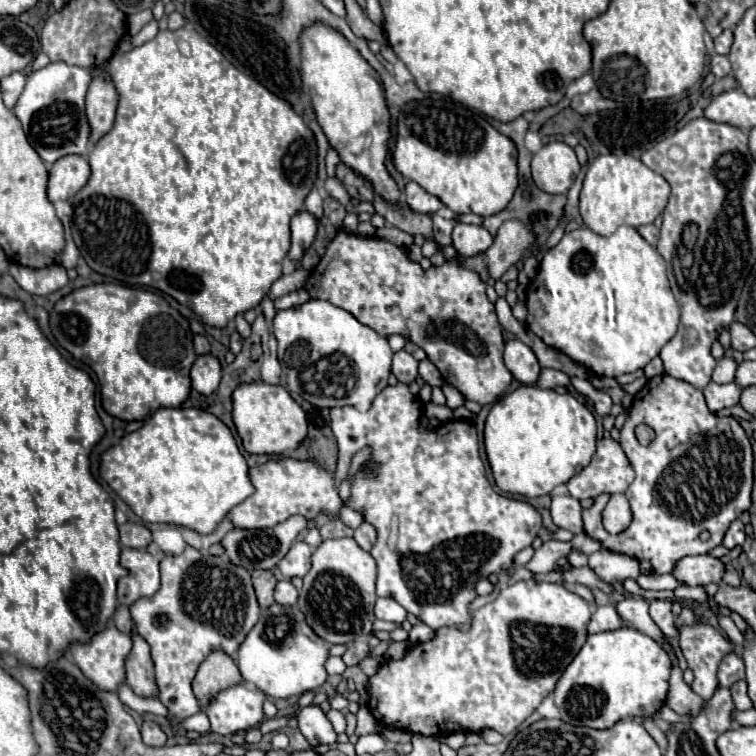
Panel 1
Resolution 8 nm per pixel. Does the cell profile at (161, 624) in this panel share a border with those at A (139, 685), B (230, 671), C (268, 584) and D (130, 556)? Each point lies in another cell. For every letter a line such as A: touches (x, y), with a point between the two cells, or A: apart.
A: touches (151, 660)
B: touches (197, 669)
C: touches (254, 591)
D: touches (157, 589)

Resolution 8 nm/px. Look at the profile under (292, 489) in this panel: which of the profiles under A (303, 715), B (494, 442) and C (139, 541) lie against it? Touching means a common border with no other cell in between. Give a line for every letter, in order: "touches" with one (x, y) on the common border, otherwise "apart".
A: apart
B: apart
C: apart

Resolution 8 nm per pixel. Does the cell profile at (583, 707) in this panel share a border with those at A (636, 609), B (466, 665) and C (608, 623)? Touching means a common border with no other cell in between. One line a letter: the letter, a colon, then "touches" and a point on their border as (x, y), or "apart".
A: touches (644, 633)
B: touches (570, 662)
C: touches (607, 630)

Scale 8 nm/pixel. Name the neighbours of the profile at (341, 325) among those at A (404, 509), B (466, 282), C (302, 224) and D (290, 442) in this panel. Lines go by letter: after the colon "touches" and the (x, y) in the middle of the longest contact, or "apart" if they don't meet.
A: touches (358, 408)
B: touches (351, 314)
C: apart
D: touches (287, 389)

